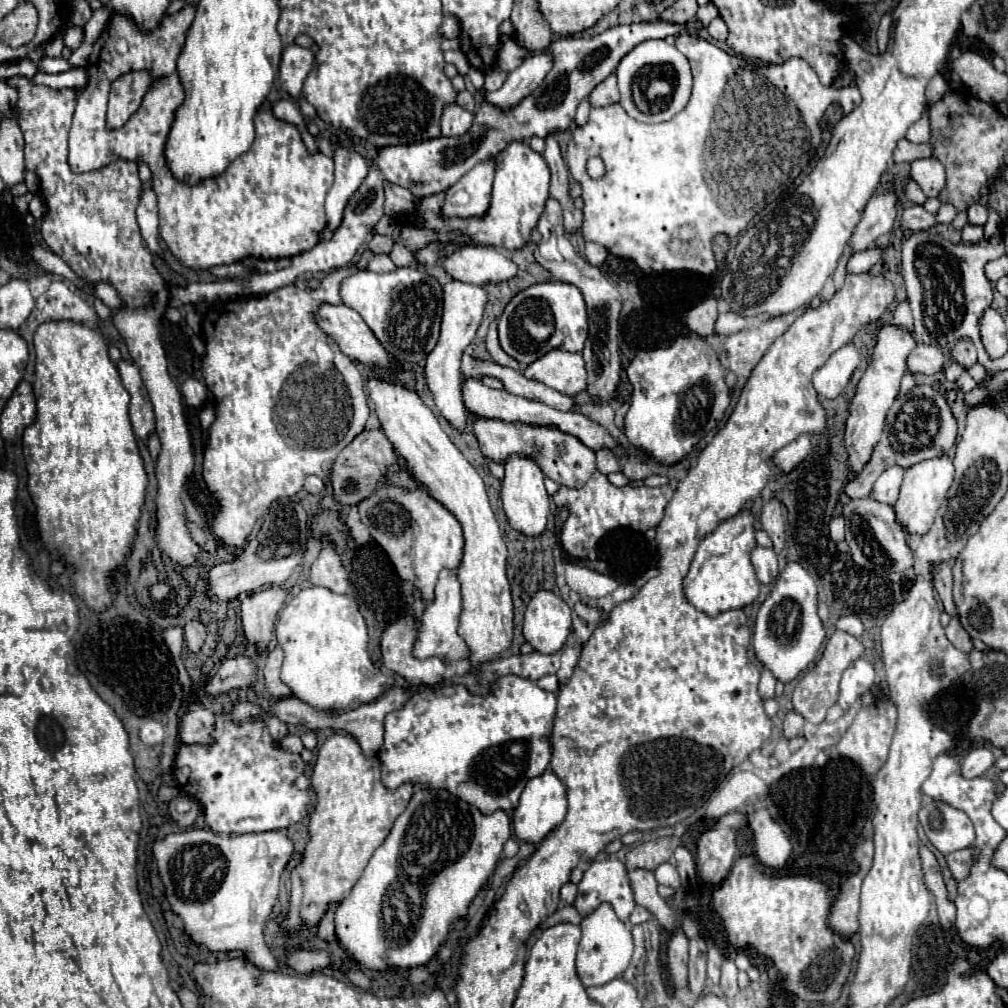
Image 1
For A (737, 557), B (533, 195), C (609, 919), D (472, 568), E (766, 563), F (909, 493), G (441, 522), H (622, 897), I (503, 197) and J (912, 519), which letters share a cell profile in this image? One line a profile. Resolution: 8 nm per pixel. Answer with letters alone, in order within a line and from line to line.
A
B I
C
D
E
F J
G
H

